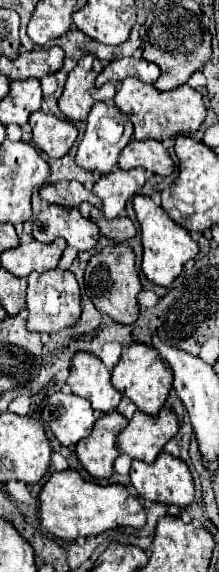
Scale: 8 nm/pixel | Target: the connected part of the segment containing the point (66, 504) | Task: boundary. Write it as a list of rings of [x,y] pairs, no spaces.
[[[63,470],[53,472],[39,494],[39,524],[61,540],[75,540],[79,536],[97,536],[117,526],[141,528],[145,512],[123,484],[85,482],[77,470]]]

